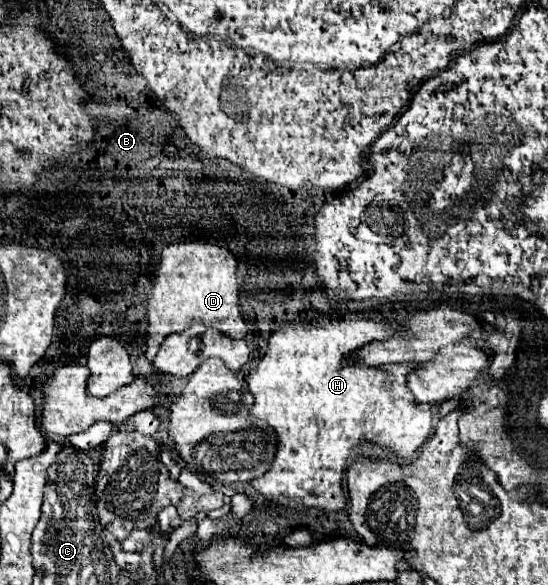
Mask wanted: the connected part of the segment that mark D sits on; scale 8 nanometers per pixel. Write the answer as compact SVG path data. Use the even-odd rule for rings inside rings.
M200 240L175 242L163 248L161 262L155 274L157 278L153 282L153 298L147 304L149 360L153 360L161 342L169 334L181 332L193 324L217 326L219 332L225 332L233 338L243 338L247 334L239 304L237 258L231 250Z

